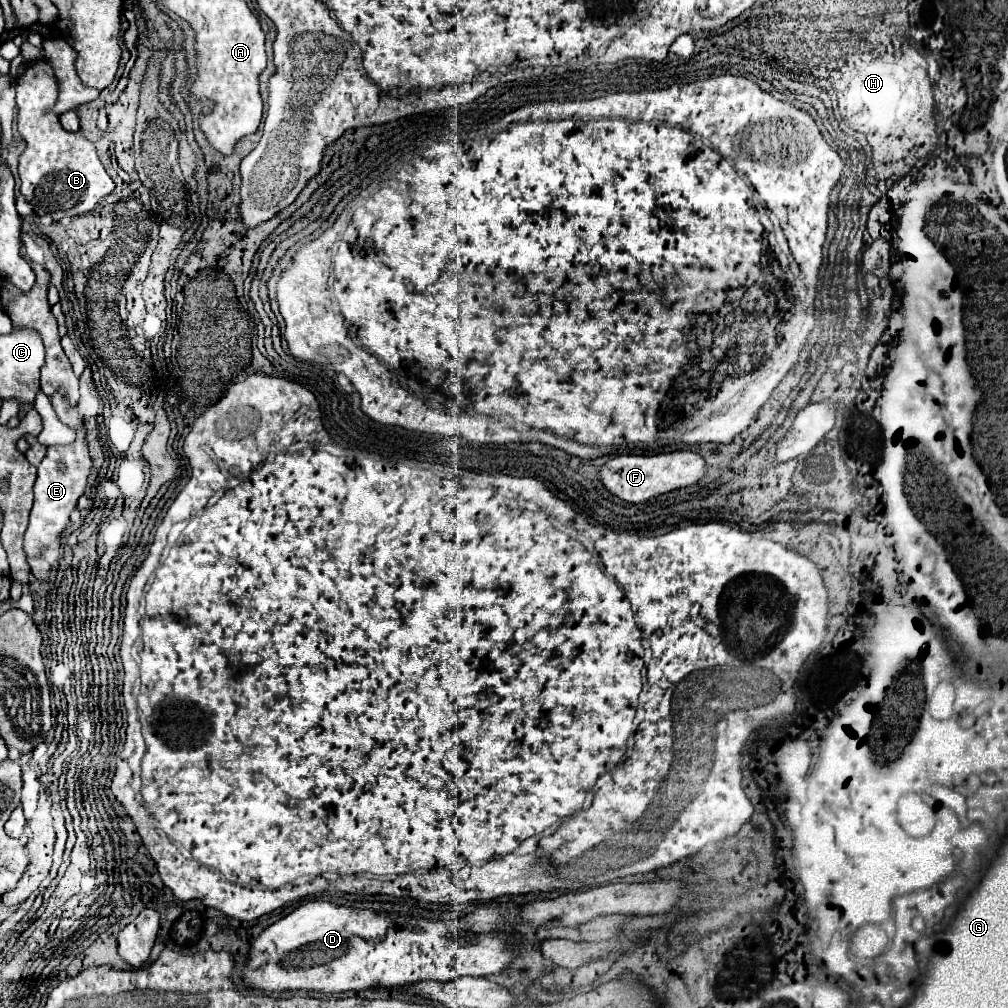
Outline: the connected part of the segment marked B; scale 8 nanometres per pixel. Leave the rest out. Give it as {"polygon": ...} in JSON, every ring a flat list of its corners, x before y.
{"polygon":[[46,60,28,64,26,72,16,80,16,106,18,106,18,132,26,148,20,154,18,174,22,180,20,192,32,204,34,214,62,220,90,212,104,196,114,190,112,178,106,174,96,148,84,138,82,132,66,132,56,114,48,114,58,98,58,82,52,66]]}

